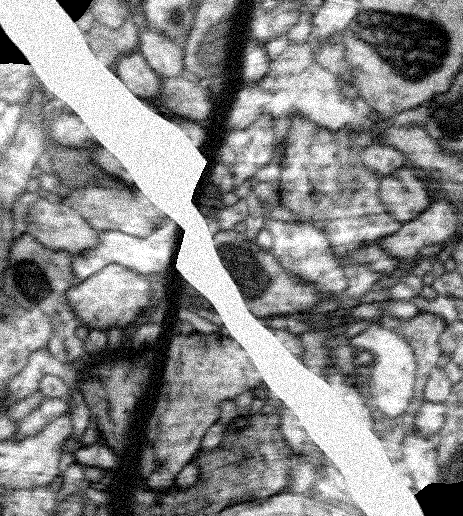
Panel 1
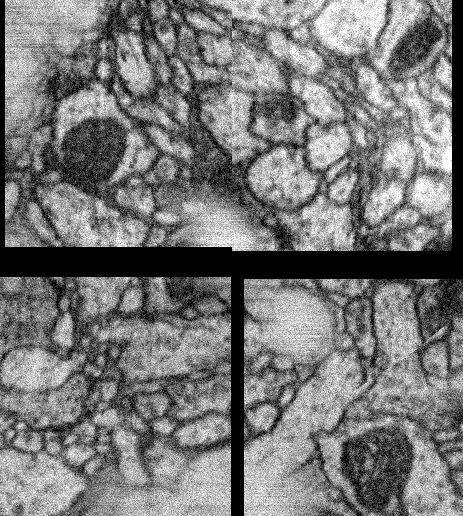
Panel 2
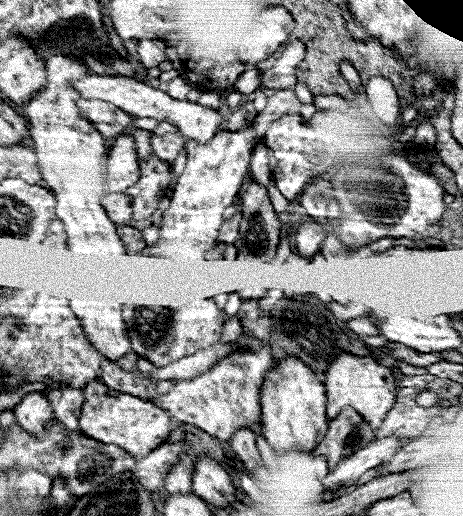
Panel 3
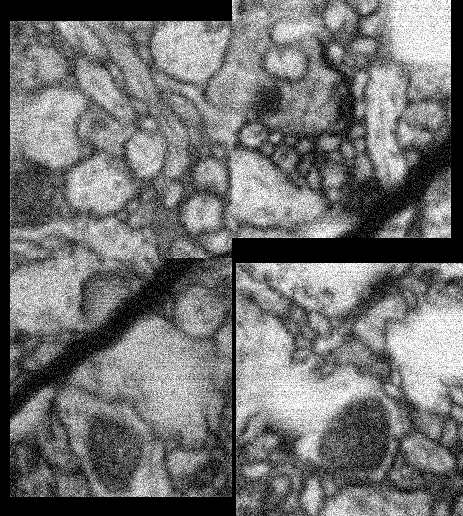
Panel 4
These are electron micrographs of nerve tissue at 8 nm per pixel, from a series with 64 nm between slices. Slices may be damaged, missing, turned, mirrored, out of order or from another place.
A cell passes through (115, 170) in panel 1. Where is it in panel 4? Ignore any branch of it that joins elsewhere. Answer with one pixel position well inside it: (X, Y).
(204, 212)

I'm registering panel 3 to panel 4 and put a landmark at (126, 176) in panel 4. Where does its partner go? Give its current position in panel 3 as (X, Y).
(291, 455)

